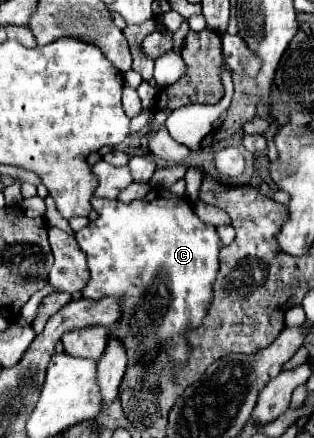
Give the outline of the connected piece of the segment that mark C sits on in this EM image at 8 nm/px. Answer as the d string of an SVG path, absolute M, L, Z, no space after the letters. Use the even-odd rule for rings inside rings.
M157 190L147 192L143 198L133 200L133 220L129 204L119 200L93 198L93 210L99 214L95 222L89 222L83 230L75 234L81 250L87 254L87 264L91 272L89 284L83 288L85 298L101 300L103 296L117 296L123 306L121 322L111 328L111 334L117 336L127 350L129 360L141 360L141 356L153 356L161 344L173 340L173 358L179 364L185 364L189 348L181 336L185 330L197 326L205 318L205 308L213 294L213 280L219 270L219 236L213 226L207 226L197 218L191 204L185 198L175 196L165 190L161 196Z

